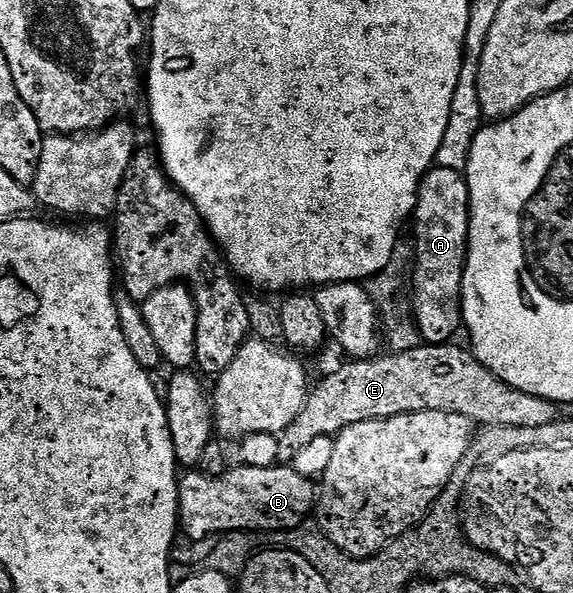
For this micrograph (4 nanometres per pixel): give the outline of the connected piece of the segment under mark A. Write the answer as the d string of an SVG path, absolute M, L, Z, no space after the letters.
M437 165L425 174L420 181L420 190L416 193L416 247L415 262L410 269L412 286L410 295L412 298L412 316L416 320L417 330L423 341L429 346L451 343L456 333L461 333L462 319L464 316L464 265L468 263L468 229L470 228L470 192L468 191L468 179L459 170Z

